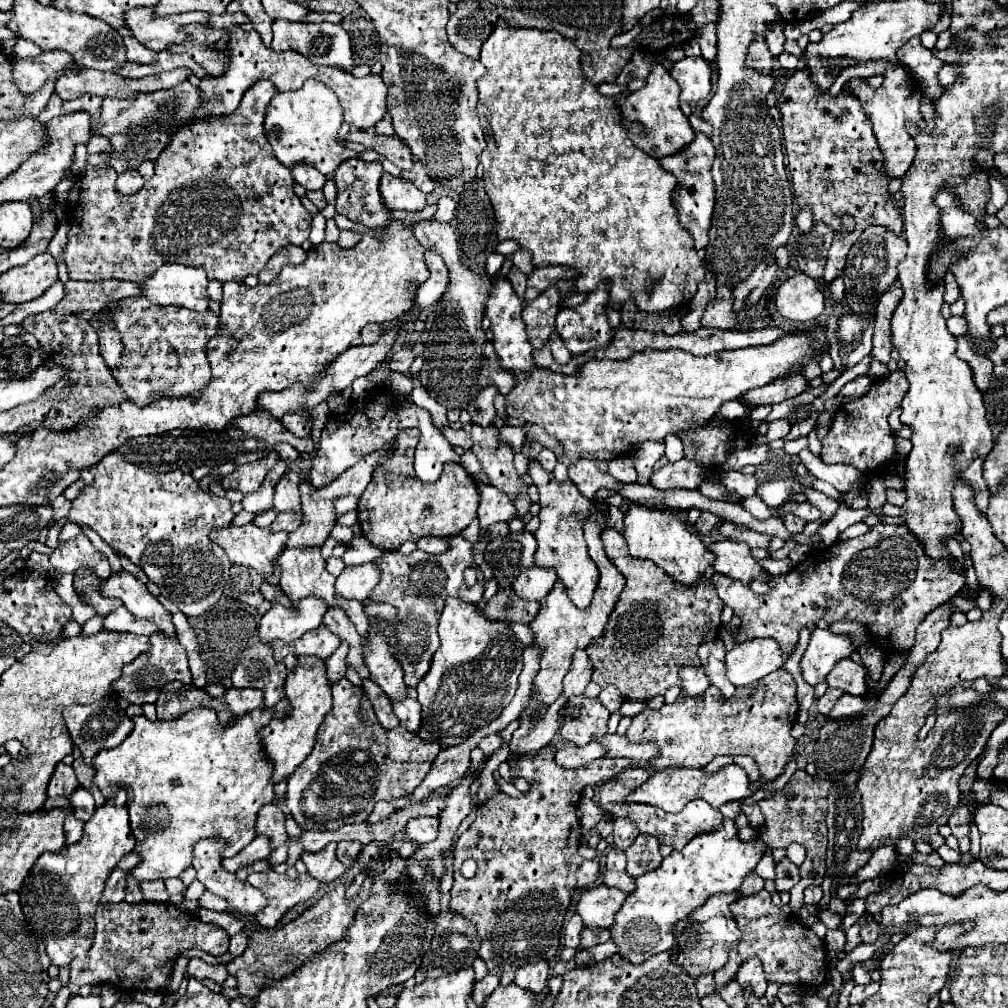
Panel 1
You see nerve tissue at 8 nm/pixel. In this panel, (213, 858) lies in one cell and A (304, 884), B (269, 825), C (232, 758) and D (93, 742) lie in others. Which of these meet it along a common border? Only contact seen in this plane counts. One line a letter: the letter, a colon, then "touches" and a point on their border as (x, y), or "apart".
A: touches (261, 893)
B: apart
C: touches (208, 838)
D: apart

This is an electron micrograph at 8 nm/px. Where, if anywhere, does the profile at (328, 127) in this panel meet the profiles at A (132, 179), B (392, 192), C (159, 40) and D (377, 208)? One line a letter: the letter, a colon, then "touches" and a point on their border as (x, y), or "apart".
A: apart
B: apart
C: apart
D: touches (344, 161)

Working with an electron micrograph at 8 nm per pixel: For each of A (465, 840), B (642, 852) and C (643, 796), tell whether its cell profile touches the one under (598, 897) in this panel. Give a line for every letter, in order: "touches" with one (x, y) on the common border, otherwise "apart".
A: touches (590, 886)
B: apart
C: apart

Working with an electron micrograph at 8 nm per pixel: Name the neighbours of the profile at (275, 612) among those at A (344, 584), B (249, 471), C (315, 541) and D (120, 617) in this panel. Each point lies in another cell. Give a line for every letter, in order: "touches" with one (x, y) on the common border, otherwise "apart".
A: apart
B: apart
C: apart
D: apart

